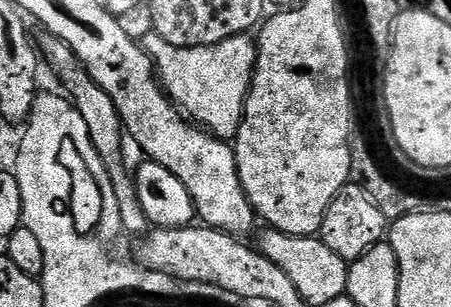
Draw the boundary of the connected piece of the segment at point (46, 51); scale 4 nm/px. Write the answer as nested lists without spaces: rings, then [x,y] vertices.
[[[51,35],[44,38],[42,42],[39,41],[39,53],[45,65],[47,62],[57,80],[64,86],[63,93],[72,101],[72,106],[84,119],[84,124],[88,126],[93,146],[100,155],[101,161],[104,162],[104,170],[112,179],[117,205],[120,206],[122,229],[127,235],[130,233],[138,238],[144,238],[151,231],[152,225],[140,204],[137,179],[131,173],[128,175],[128,166],[124,162],[124,152],[121,149],[124,129],[115,103],[104,90],[100,89],[99,84],[91,78],[86,68],[79,63],[71,48],[62,39]]]

